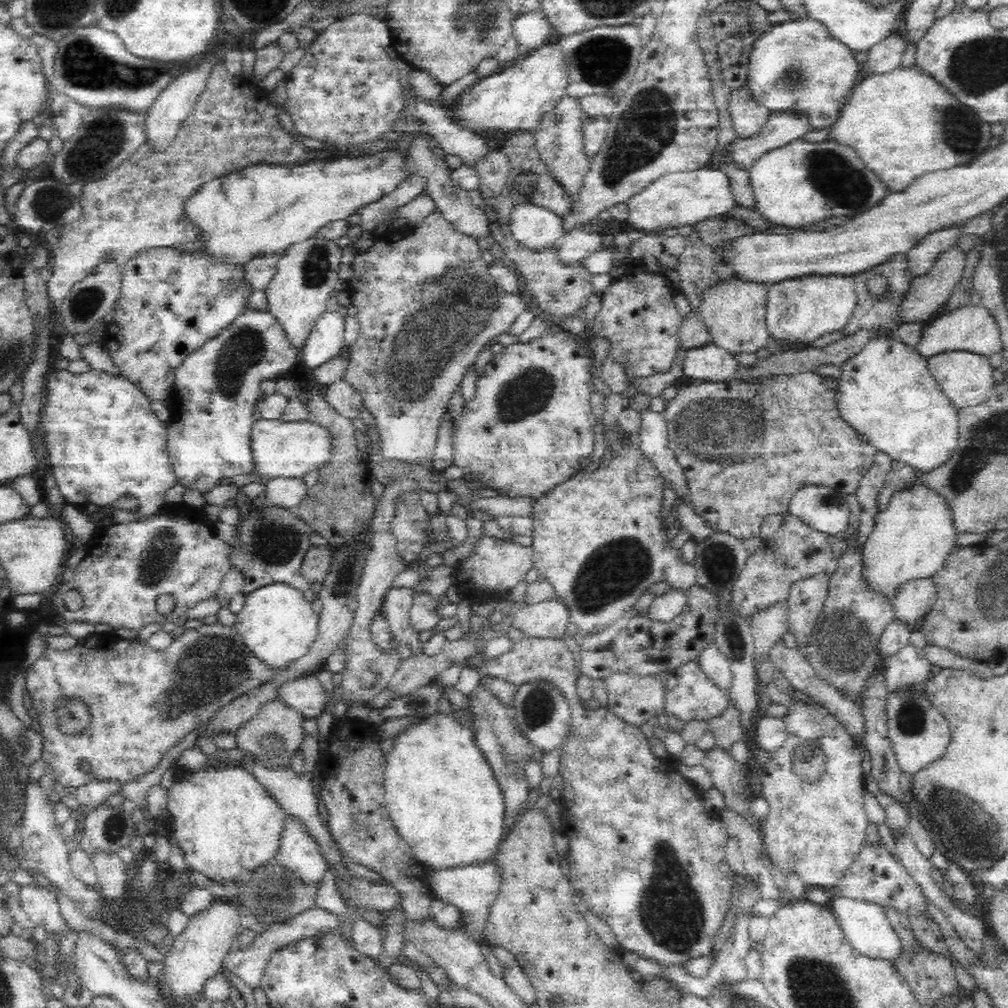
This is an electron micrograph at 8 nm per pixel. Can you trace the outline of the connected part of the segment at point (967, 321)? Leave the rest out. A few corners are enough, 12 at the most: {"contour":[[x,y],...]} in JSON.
{"contour":[[985,308],[937,314],[913,350],[923,362],[944,352],[988,357],[1003,349]]}

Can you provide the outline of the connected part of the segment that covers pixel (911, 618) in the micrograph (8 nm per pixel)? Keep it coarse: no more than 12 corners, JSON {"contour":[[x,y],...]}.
{"contour":[[928,578],[900,591],[895,614],[912,631],[920,628],[936,599]]}

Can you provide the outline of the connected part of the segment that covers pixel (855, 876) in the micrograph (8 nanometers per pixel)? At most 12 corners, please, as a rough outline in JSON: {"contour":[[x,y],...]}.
{"contour":[[864,846],[832,897],[925,912],[920,885],[884,846]]}

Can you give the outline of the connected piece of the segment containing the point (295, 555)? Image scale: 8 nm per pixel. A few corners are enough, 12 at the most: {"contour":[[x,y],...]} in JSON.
{"contour":[[240,500],[231,570],[247,596],[284,583],[312,602],[301,566],[315,528],[296,506]]}

